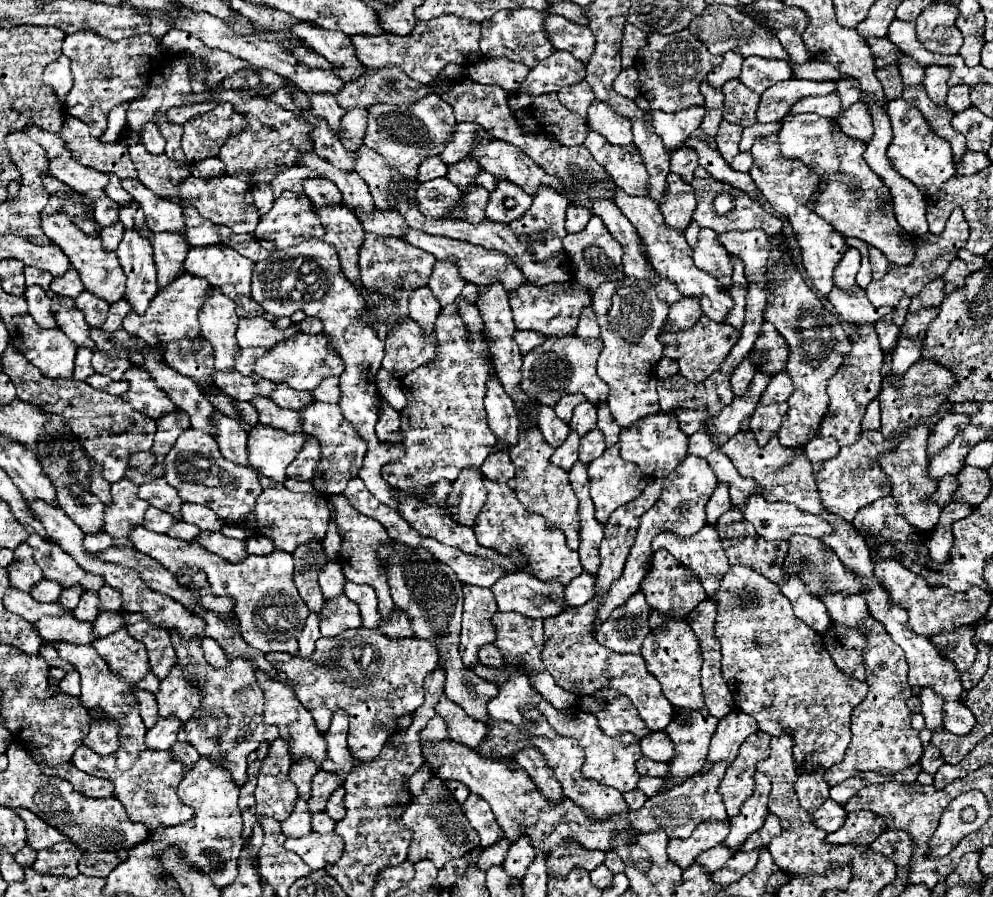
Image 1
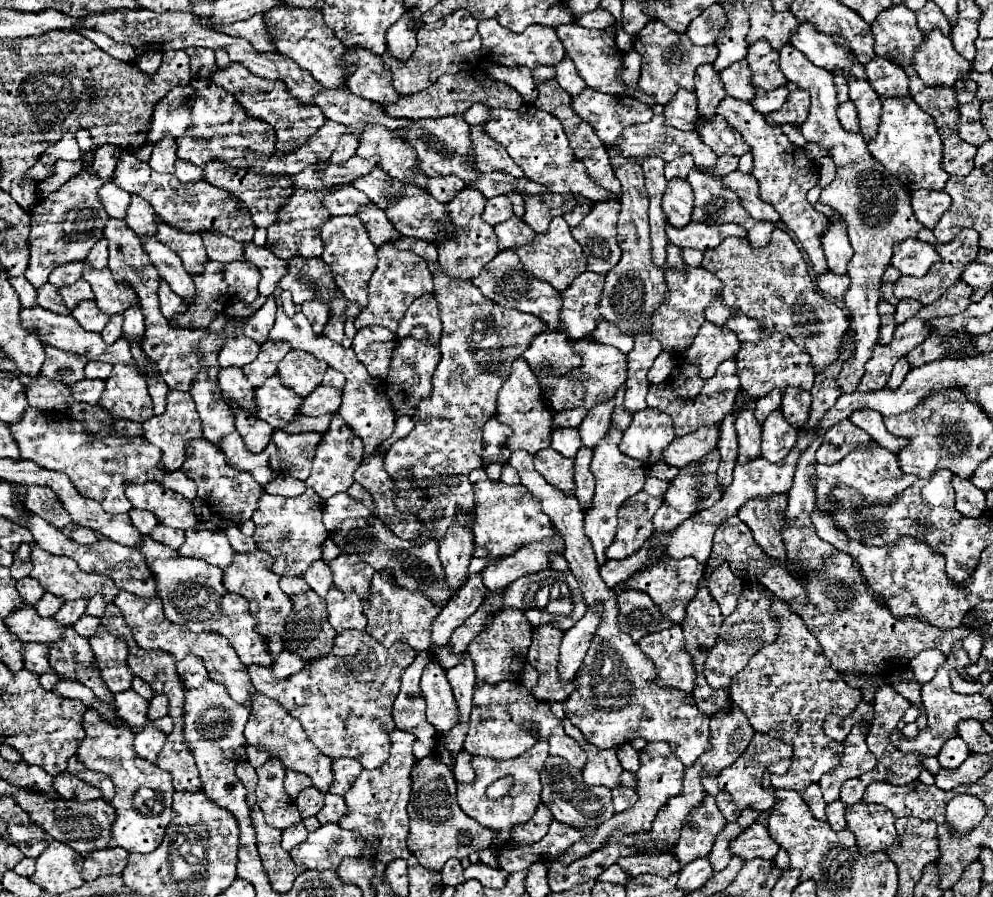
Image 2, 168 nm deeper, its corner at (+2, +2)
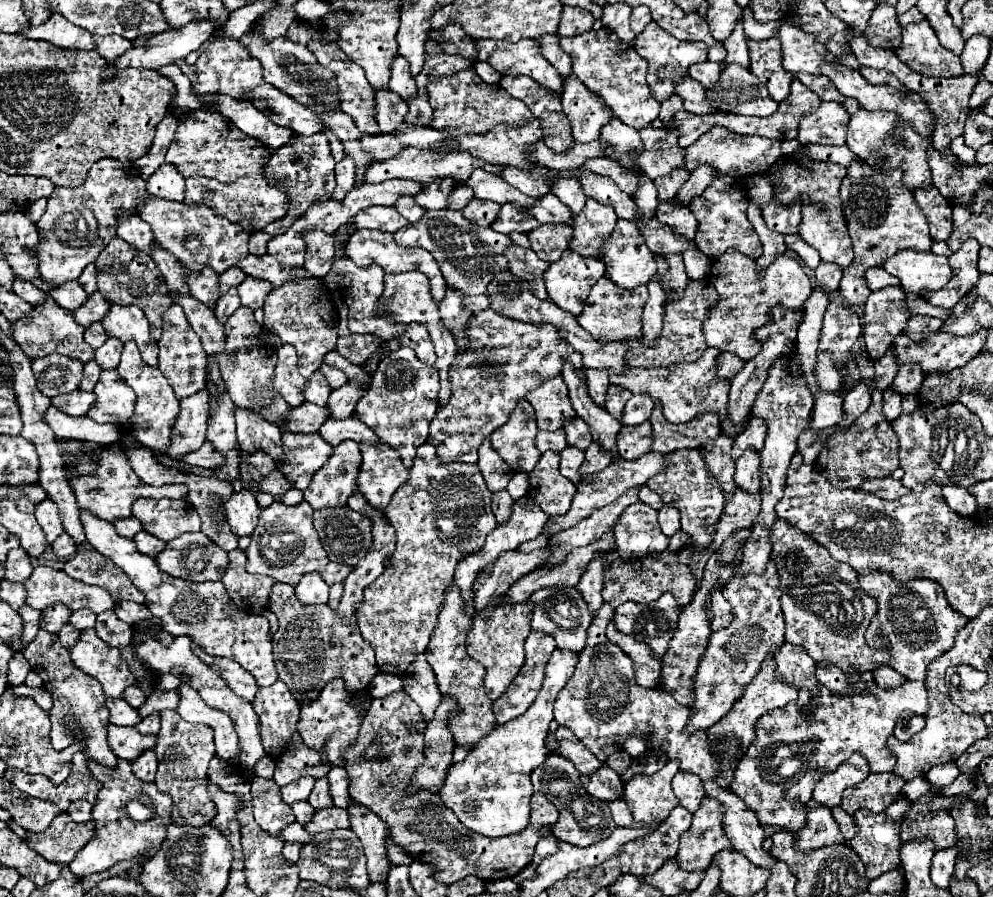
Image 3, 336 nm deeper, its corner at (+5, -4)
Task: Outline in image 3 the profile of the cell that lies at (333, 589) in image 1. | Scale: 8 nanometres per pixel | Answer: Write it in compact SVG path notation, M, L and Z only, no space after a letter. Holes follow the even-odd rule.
M310 572L296 586L296 596L302 604L326 604L328 602L328 584L318 572Z

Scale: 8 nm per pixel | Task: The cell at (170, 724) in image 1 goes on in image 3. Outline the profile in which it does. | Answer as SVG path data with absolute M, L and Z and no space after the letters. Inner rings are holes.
M154 750L144 752L138 760L134 760L132 772L134 772L136 778L140 778L144 782L154 782L154 774L156 774L156 756L154 756Z

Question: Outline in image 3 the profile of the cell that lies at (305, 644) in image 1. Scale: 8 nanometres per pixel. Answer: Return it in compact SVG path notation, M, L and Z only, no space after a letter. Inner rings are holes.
M278 680L268 688L258 688L252 708L260 718L260 736L266 754L270 758L278 758L286 750L292 734L298 732L298 702L290 696L290 690Z

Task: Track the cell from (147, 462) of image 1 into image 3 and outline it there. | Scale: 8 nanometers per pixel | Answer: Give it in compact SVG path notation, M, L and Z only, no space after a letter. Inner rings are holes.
M92 444L92 448L98 448L98 452L90 452L90 454L98 456L96 474L80 476L70 464L66 464L66 474L70 476L70 486L74 488L74 494L76 494L76 500L78 500L78 506L80 508L90 508L90 512L94 512L96 516L102 516L104 520L110 520L112 522L112 520L118 520L118 518L132 516L132 504L138 498L182 498L184 500L186 486L182 486L182 484L168 484L168 486L162 486L162 488L150 488L148 484L142 484L142 480L132 472L130 462L126 460L126 454L116 444L114 446L96 446L96 444Z

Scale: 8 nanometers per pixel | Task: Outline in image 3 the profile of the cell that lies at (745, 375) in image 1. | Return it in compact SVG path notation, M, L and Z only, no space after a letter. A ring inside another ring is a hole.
M744 452L738 458L734 480L738 488L742 488L748 494L754 494L760 490L760 460L756 452Z

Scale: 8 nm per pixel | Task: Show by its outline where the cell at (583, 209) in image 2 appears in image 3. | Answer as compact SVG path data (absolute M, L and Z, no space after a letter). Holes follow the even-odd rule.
M562 170L556 176L558 180L552 186L552 194L556 194L576 216L576 212L582 210L586 204L586 194L582 190L582 184L578 184L580 180L572 170Z

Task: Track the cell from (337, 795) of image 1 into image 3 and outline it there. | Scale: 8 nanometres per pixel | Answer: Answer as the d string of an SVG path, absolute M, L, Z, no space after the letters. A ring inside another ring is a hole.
M324 808L324 810L318 810L314 814L314 818L304 826L306 832L310 834L318 834L318 832L324 832L324 830L336 830L336 828L350 828L350 820L346 816L346 810L344 808Z

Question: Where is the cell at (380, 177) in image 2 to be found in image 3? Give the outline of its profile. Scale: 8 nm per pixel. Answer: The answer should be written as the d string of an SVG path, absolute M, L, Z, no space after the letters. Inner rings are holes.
M404 196L402 200L398 200L398 204L396 204L394 208L396 208L404 218L408 218L410 222L418 222L418 220L426 214L426 210L420 208L414 198L408 198L408 196Z

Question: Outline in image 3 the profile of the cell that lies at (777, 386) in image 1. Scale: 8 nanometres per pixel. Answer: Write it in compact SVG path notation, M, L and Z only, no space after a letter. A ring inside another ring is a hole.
M750 418L746 432L742 432L740 436L734 438L734 446L730 452L732 460L738 460L746 450L760 452L764 446L764 436L766 436L766 422L758 420L758 418Z

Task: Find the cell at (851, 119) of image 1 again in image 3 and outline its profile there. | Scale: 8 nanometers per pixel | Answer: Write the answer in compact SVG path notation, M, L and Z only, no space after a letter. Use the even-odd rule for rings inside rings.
M820 102L820 106L804 116L798 124L798 142L804 144L846 144L848 112L838 102Z

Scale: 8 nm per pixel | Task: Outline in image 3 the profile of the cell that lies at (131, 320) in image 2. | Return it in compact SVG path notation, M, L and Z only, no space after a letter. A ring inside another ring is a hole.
M124 344L122 360L120 360L120 366L116 368L116 372L138 396L134 414L130 416L128 424L124 426L124 432L130 434L138 444L150 448L152 452L166 452L170 446L174 422L176 422L178 412L180 412L180 402L174 396L170 384L166 382L162 372L158 372L156 368L146 368L146 364L142 364L142 358L140 358L136 344Z

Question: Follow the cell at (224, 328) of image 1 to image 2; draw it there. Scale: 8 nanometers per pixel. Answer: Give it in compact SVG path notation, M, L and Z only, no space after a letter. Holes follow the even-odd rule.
M237 366L221 368L217 378L219 378L219 388L225 394L229 394L229 398L233 398L233 402L237 402L239 406L245 406L247 410L251 410L251 414L255 414L255 410L253 410L253 386L249 386L241 368L237 368Z

